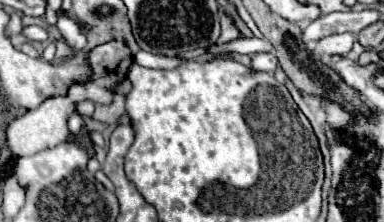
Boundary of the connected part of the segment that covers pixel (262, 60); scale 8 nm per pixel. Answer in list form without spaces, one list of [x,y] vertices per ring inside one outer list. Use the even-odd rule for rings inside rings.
[[[253,54],[251,56],[251,70],[253,72],[273,72],[277,68],[275,54]]]

